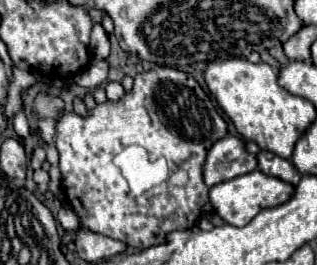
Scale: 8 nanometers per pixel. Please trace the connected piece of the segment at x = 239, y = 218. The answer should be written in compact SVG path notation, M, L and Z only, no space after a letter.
M253 171L241 177L235 177L231 181L223 181L221 185L215 185L213 189L209 189L211 193L211 205L215 209L215 213L227 221L229 225L235 227L245 227L261 209L269 209L269 207L277 207L283 205L285 201L291 199L295 187L287 181L281 181L277 177L269 177L261 171Z

